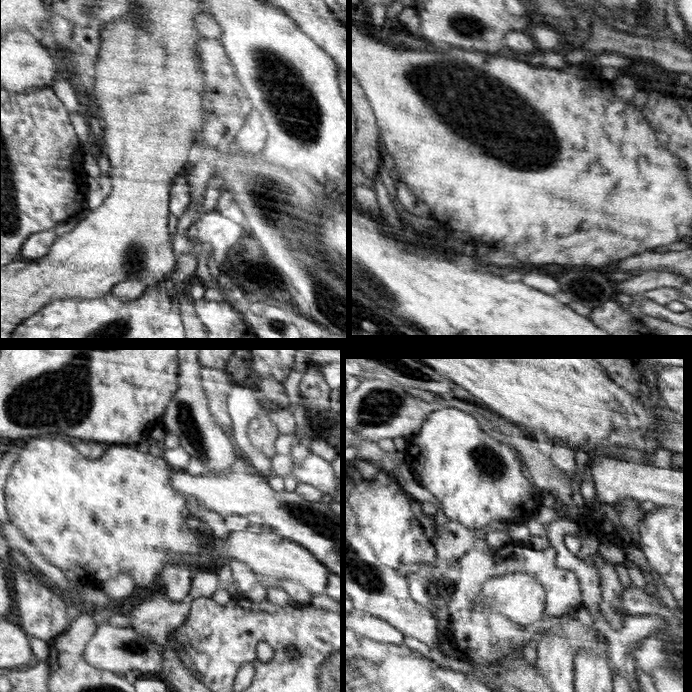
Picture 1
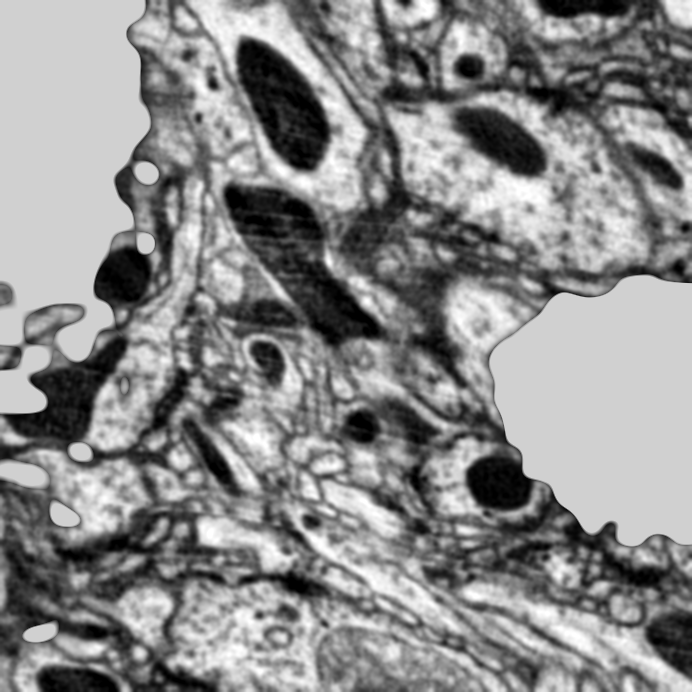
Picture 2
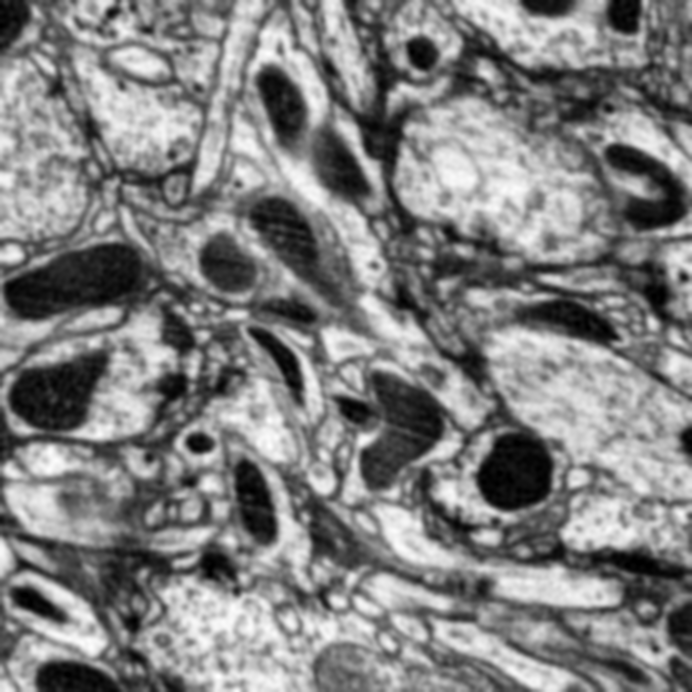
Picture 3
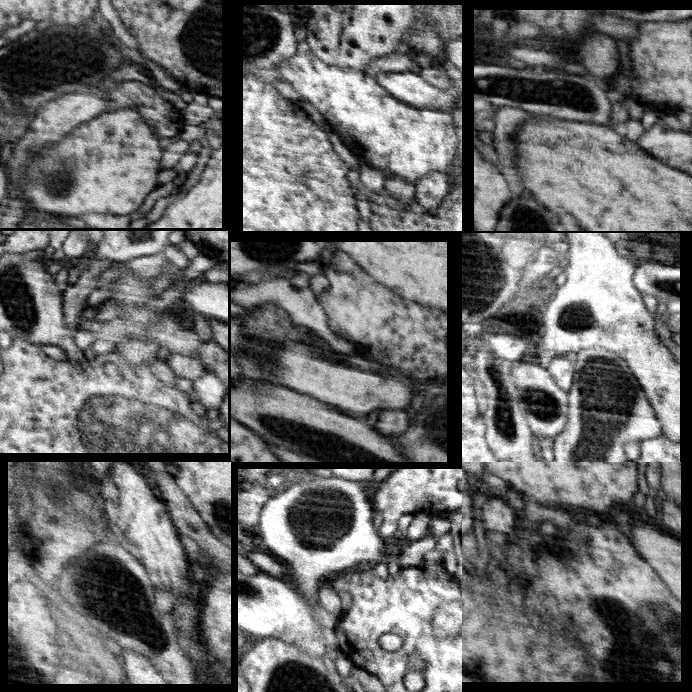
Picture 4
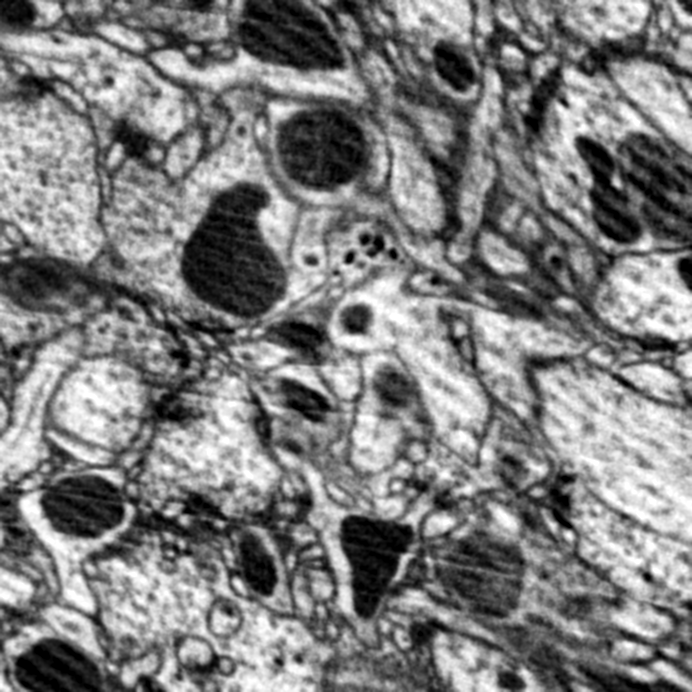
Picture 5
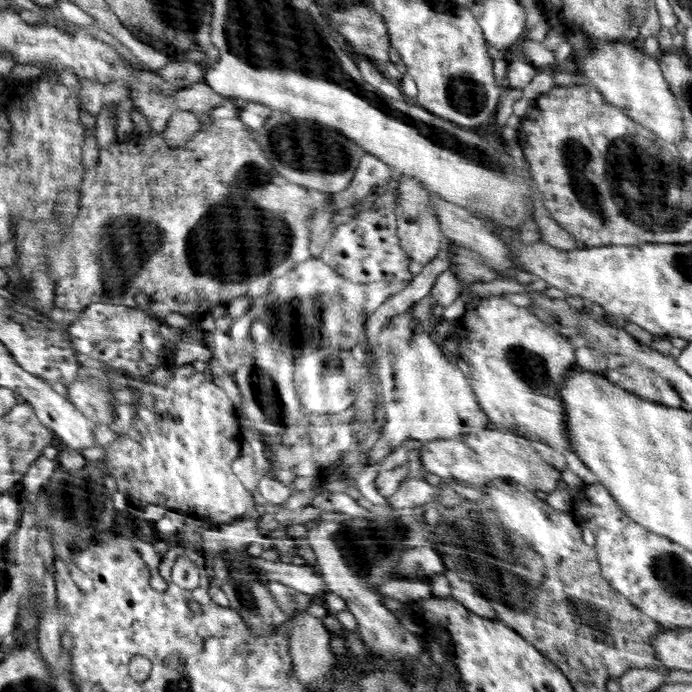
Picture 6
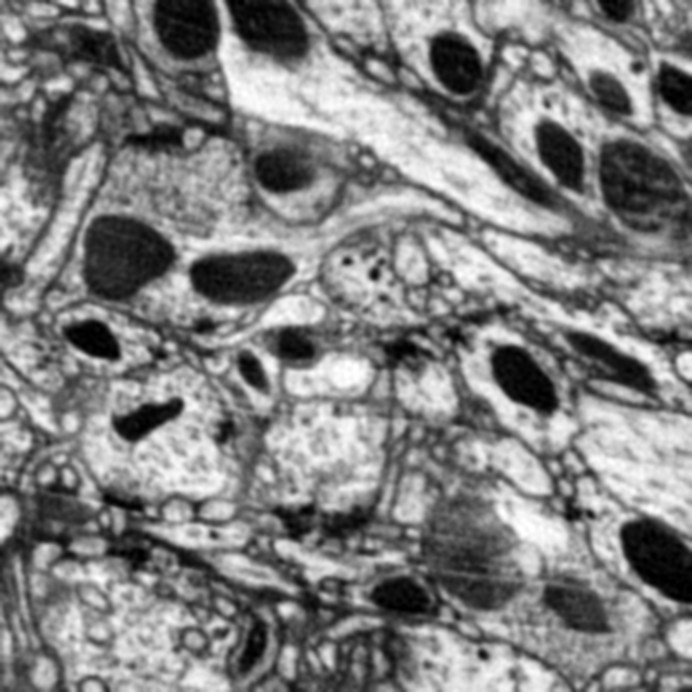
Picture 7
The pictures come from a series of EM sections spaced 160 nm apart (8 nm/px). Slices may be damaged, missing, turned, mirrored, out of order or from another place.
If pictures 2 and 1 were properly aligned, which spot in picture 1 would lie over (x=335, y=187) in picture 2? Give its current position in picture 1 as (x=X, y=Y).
(x=329, y=174)

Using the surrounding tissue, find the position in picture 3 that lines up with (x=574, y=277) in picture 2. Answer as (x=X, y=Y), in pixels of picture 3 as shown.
(x=574, y=275)

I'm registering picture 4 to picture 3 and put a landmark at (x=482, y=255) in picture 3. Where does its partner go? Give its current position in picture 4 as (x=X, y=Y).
(x=497, y=37)

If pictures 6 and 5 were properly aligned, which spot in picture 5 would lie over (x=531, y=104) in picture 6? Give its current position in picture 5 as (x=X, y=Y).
(x=526, y=88)

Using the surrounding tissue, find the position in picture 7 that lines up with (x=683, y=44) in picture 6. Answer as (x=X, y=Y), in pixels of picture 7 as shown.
(x=677, y=44)

